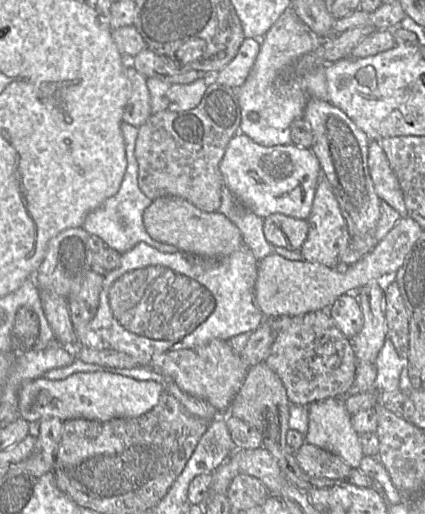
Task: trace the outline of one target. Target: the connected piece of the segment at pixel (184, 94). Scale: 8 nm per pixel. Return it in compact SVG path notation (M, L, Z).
M208 74L189 84L172 84L168 90L169 104L167 109L172 112L182 112L195 108L200 103L207 89L207 85L214 82L211 77L213 77L213 75Z

